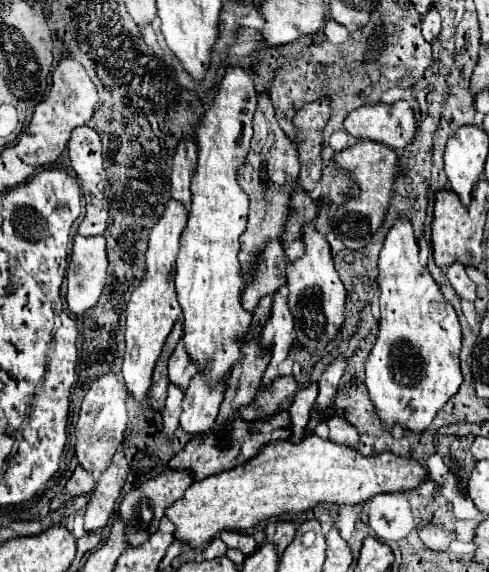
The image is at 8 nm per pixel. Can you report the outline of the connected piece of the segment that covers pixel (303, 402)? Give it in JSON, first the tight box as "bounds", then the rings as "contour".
{"bounds":[289,383,317,441],"contour":[[[309,383],[307,387],[299,389],[299,393],[295,393],[289,413],[291,413],[291,423],[293,423],[293,435],[291,441],[301,441],[305,437],[305,427],[309,421],[309,413],[315,407],[315,399],[317,399],[317,383]]]}

